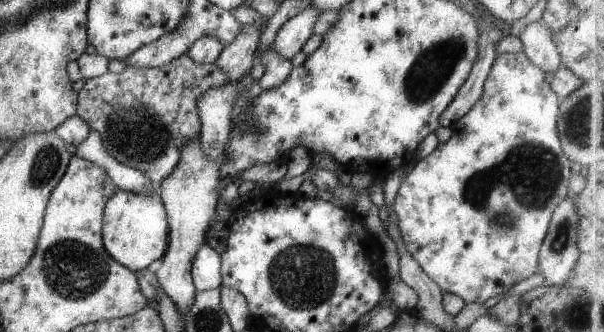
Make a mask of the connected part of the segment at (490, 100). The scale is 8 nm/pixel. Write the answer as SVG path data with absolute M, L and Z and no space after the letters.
M523 51L518 53L500 53L495 57L487 74L481 94L465 114L450 124L452 133L445 142L437 146L415 164L403 178L395 194L393 212L398 220L398 231L405 248L421 270L445 292L459 296L465 303L479 302L482 304L491 296L501 294L512 285L527 278L536 272L538 263L538 250L545 236L553 209L562 198L568 194L576 184L577 171L571 166L570 160L562 153L558 132L556 129L556 116L558 113L559 97L550 89L550 84L545 82L544 72L529 62Z

